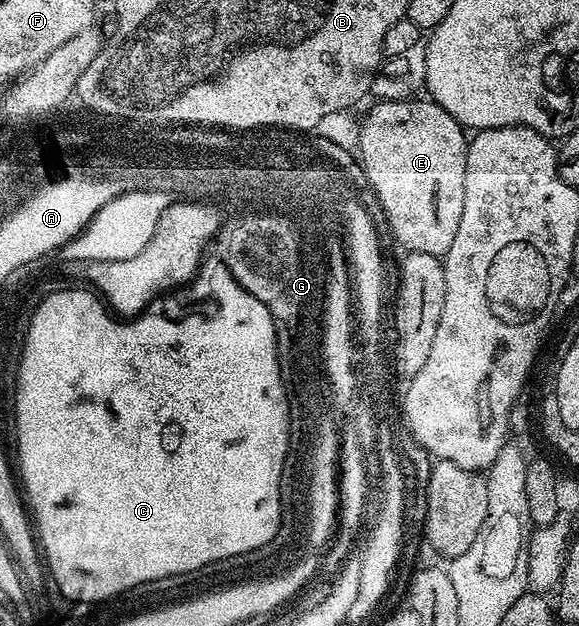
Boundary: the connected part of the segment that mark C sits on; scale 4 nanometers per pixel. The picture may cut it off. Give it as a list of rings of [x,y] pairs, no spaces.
[[[227,284],[227,285],[225,285],[225,286],[224,286],[224,287],[223,287],[223,288],[221,288],[221,290],[220,290],[220,291],[219,291],[219,292],[218,292],[218,298],[217,298],[217,300],[216,300],[216,309],[215,309],[215,310],[213,310],[213,311],[211,311],[211,313],[209,313],[209,314],[208,314],[208,315],[207,315],[207,316],[205,316],[205,315],[204,315],[204,314],[203,314],[203,313],[201,313],[201,314],[199,314],[199,315],[198,315],[198,316],[197,316],[197,318],[192,318],[192,319],[191,319],[191,320],[183,320],[183,322],[180,322],[180,323],[157,323],[157,322],[156,322],[156,321],[155,321],[155,320],[153,320],[153,319],[152,319],[152,318],[149,318],[149,317],[146,317],[146,319],[144,319],[144,320],[143,320],[143,321],[140,321],[140,327],[138,327],[138,328],[120,328],[120,327],[119,327],[119,326],[118,326],[118,325],[115,325],[115,324],[114,324],[114,320],[113,320],[113,319],[111,319],[111,318],[110,318],[110,316],[106,316],[106,312],[105,312],[105,311],[104,311],[104,308],[103,308],[103,307],[102,307],[102,306],[101,306],[101,305],[99,305],[99,304],[94,304],[94,303],[93,303],[93,302],[92,302],[92,295],[91,295],[91,296],[90,296],[90,297],[88,297],[88,298],[58,298],[58,300],[56,300],[56,304],[48,304],[48,306],[44,306],[44,308],[46,308],[46,310],[42,310],[42,312],[40,312],[40,314],[38,314],[38,315],[36,315],[36,318],[35,318],[35,321],[34,321],[34,323],[31,323],[31,324],[30,324],[30,337],[28,337],[28,354],[24,354],[24,362],[23,362],[23,364],[22,364],[22,368],[21,368],[21,369],[20,369],[20,454],[21,454],[21,455],[22,455],[22,476],[23,476],[23,477],[24,477],[24,479],[25,479],[25,480],[26,480],[26,481],[28,481],[28,490],[29,490],[29,491],[30,491],[30,496],[29,496],[29,497],[28,497],[28,499],[27,499],[27,500],[26,500],[26,502],[28,502],[28,503],[30,503],[30,504],[35,504],[35,506],[36,506],[36,513],[35,513],[35,514],[34,514],[34,516],[36,516],[36,517],[37,517],[37,524],[38,524],[38,528],[39,528],[39,529],[40,529],[40,530],[44,530],[44,544],[43,544],[43,547],[45,547],[45,548],[46,548],[46,552],[47,552],[47,554],[48,554],[48,558],[52,558],[52,571],[54,571],[54,576],[55,576],[55,578],[60,578],[60,586],[64,586],[64,590],[68,590],[68,594],[76,594],[76,598],[100,598],[100,594],[112,594],[112,590],[120,590],[120,586],[122,586],[122,587],[123,587],[123,586],[132,586],[132,582],[140,582],[140,578],[156,578],[156,574],[168,574],[168,570],[188,570],[188,566],[200,566],[200,562],[209,562],[209,560],[211,560],[211,558],[220,558],[220,554],[236,554],[236,550],[248,550],[248,546],[260,546],[260,542],[264,542],[264,538],[268,538],[268,534],[272,534],[272,530],[276,530],[276,518],[277,518],[277,517],[278,517],[278,515],[279,515],[279,514],[280,514],[280,485],[281,485],[281,484],[282,484],[282,476],[281,476],[281,474],[280,474],[280,458],[286,458],[286,455],[284,455],[284,414],[285,414],[285,413],[286,413],[286,412],[285,412],[285,410],[284,410],[284,398],[283,398],[283,395],[280,395],[280,394],[279,394],[279,381],[278,381],[278,379],[277,379],[277,377],[276,377],[276,370],[275,370],[275,368],[276,368],[276,365],[277,365],[277,362],[275,362],[275,358],[272,358],[272,337],[271,337],[271,325],[270,325],[270,324],[268,324],[268,323],[267,323],[267,315],[266,315],[266,314],[265,314],[265,313],[264,313],[264,312],[263,312],[263,311],[262,311],[262,310],[261,310],[261,309],[258,309],[258,308],[257,308],[257,305],[256,305],[256,304],[255,304],[255,303],[254,303],[254,302],[252,302],[252,298],[250,298],[250,297],[249,297],[249,296],[248,296],[248,294],[243,294],[243,293],[242,293],[242,292],[241,292],[241,290],[240,290],[240,289],[238,289],[238,288],[237,288],[237,287],[236,287],[236,286],[235,286],[235,285],[234,285],[234,284]]]

